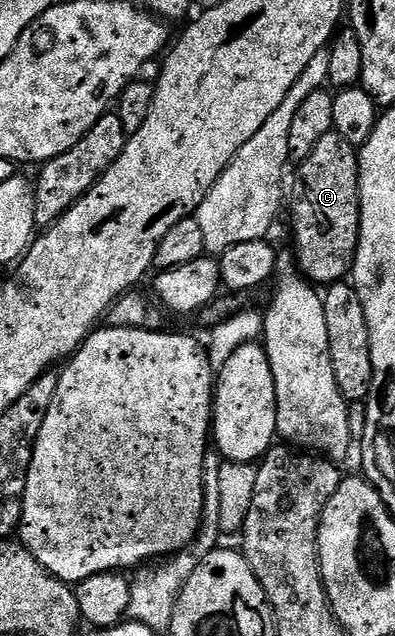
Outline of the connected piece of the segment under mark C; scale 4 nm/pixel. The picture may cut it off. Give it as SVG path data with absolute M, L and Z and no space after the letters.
M332 132L317 143L298 170L303 185L295 206L294 257L298 269L315 284L346 279L359 247L359 150L345 136Z

